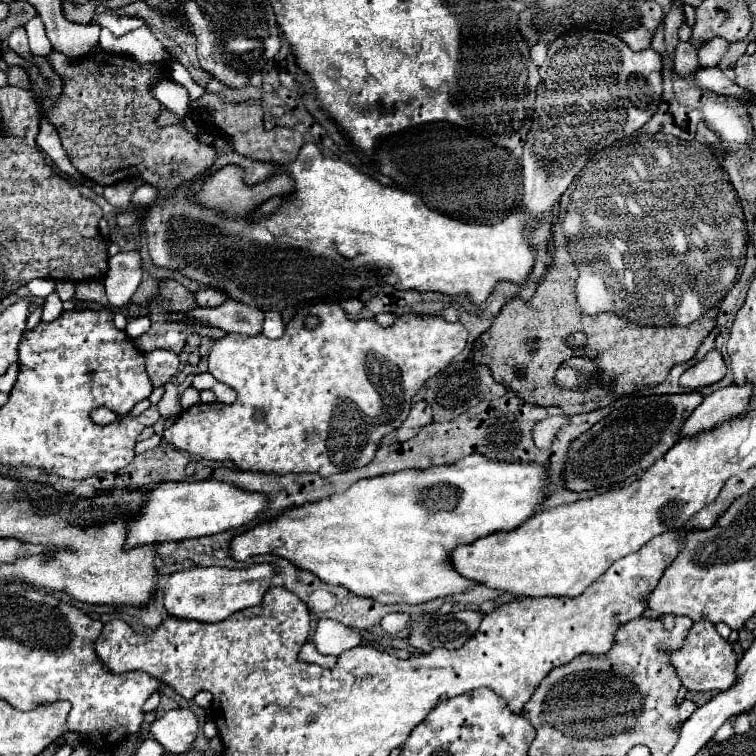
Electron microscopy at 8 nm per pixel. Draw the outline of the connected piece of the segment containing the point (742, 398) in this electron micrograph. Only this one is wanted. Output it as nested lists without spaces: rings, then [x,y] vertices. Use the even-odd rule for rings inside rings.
[[[731,383],[723,389],[713,391],[689,415],[681,437],[695,435],[703,429],[713,429],[715,425],[719,425],[735,415],[745,413],[749,407],[749,401],[751,401],[751,393],[753,393],[753,383],[743,383],[743,385]]]

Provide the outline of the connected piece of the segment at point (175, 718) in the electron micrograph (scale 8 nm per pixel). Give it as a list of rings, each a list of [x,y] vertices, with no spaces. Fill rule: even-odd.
[[[171,709],[151,723],[151,735],[169,753],[185,753],[195,741],[199,723],[189,709]]]

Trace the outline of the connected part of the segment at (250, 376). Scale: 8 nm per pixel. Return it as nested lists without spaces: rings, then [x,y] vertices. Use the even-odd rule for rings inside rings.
[[[315,303],[315,305],[305,305],[305,309],[299,309],[291,321],[285,327],[285,333],[279,339],[267,339],[265,335],[231,335],[227,333],[225,337],[217,339],[209,351],[209,373],[221,381],[227,383],[229,387],[233,387],[237,391],[237,399],[231,405],[221,405],[221,403],[197,403],[189,409],[185,409],[181,413],[181,417],[173,423],[173,427],[163,431],[163,437],[175,445],[181,451],[199,455],[203,459],[209,461],[233,461],[239,469],[243,471],[261,471],[261,473],[277,473],[277,475],[285,475],[285,473],[319,473],[321,477],[329,477],[347,469],[355,469],[355,467],[363,467],[367,463],[371,463],[379,441],[391,433],[393,429],[401,427],[401,423],[405,421],[409,409],[411,409],[411,399],[413,395],[423,387],[423,383],[433,377],[439,369],[443,369],[455,355],[459,355],[465,349],[467,343],[467,329],[457,321],[457,323],[449,323],[445,321],[441,315],[419,315],[419,313],[403,313],[395,319],[395,323],[391,327],[381,327],[375,319],[349,319],[343,309],[337,303]],[[307,315],[317,315],[321,319],[321,325],[315,331],[309,331],[303,327],[303,319]],[[255,409],[263,409],[265,417],[263,419],[253,419],[253,411]]]

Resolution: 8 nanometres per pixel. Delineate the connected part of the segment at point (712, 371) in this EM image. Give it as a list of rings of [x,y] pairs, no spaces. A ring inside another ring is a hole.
[[[711,349],[697,365],[693,365],[691,369],[687,369],[681,375],[679,385],[697,389],[697,387],[703,387],[703,385],[709,385],[709,383],[723,379],[725,373],[727,373],[727,365],[725,365],[721,353],[717,349]]]

